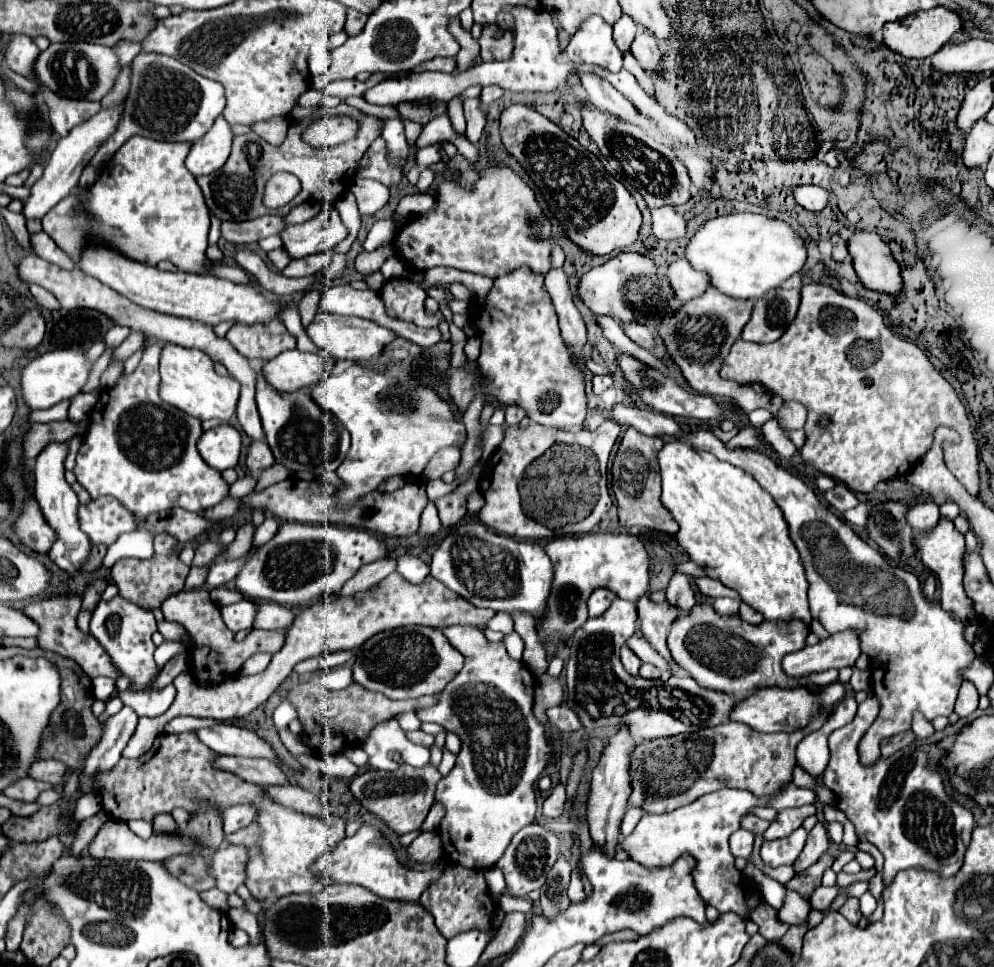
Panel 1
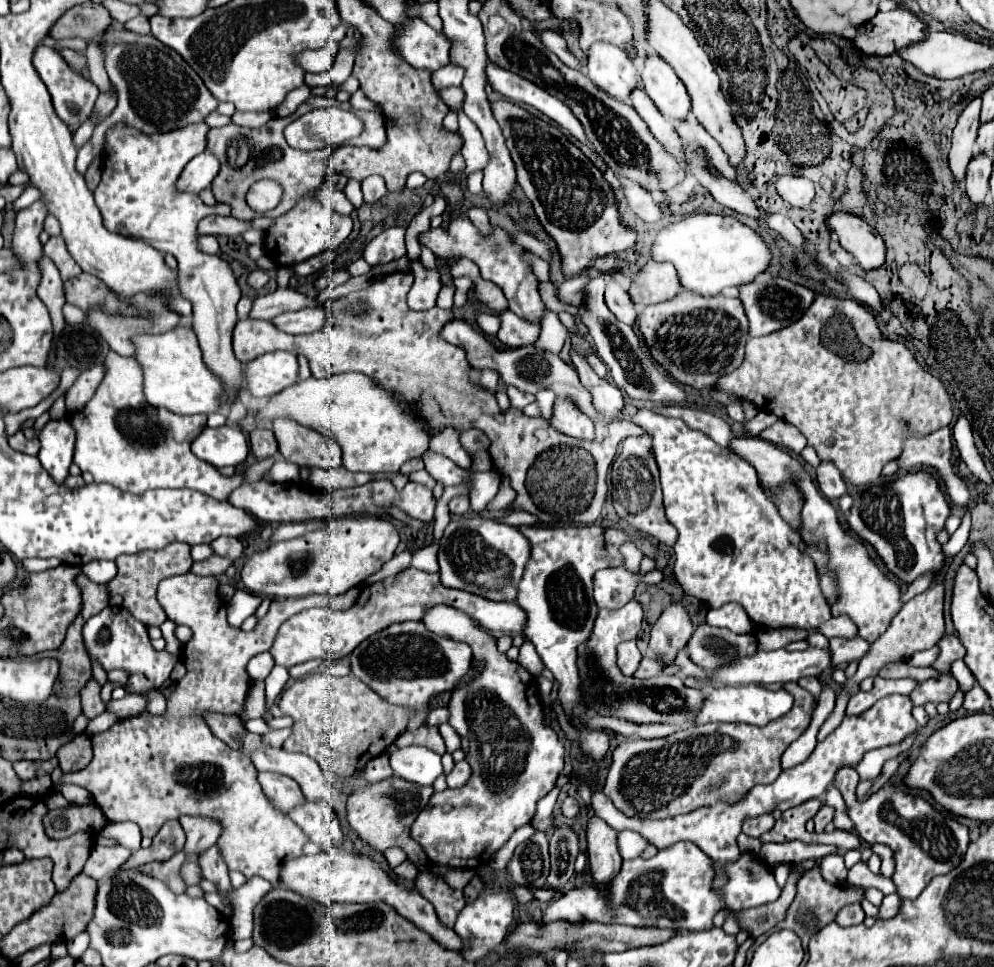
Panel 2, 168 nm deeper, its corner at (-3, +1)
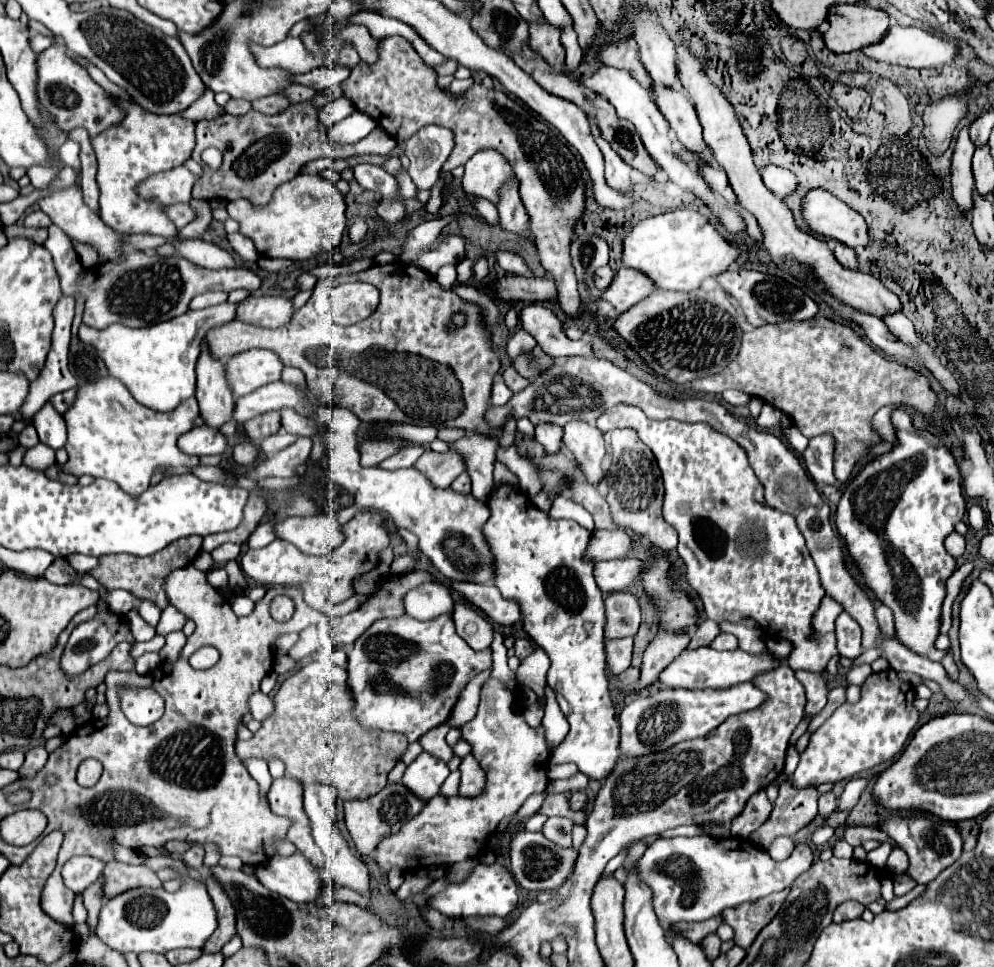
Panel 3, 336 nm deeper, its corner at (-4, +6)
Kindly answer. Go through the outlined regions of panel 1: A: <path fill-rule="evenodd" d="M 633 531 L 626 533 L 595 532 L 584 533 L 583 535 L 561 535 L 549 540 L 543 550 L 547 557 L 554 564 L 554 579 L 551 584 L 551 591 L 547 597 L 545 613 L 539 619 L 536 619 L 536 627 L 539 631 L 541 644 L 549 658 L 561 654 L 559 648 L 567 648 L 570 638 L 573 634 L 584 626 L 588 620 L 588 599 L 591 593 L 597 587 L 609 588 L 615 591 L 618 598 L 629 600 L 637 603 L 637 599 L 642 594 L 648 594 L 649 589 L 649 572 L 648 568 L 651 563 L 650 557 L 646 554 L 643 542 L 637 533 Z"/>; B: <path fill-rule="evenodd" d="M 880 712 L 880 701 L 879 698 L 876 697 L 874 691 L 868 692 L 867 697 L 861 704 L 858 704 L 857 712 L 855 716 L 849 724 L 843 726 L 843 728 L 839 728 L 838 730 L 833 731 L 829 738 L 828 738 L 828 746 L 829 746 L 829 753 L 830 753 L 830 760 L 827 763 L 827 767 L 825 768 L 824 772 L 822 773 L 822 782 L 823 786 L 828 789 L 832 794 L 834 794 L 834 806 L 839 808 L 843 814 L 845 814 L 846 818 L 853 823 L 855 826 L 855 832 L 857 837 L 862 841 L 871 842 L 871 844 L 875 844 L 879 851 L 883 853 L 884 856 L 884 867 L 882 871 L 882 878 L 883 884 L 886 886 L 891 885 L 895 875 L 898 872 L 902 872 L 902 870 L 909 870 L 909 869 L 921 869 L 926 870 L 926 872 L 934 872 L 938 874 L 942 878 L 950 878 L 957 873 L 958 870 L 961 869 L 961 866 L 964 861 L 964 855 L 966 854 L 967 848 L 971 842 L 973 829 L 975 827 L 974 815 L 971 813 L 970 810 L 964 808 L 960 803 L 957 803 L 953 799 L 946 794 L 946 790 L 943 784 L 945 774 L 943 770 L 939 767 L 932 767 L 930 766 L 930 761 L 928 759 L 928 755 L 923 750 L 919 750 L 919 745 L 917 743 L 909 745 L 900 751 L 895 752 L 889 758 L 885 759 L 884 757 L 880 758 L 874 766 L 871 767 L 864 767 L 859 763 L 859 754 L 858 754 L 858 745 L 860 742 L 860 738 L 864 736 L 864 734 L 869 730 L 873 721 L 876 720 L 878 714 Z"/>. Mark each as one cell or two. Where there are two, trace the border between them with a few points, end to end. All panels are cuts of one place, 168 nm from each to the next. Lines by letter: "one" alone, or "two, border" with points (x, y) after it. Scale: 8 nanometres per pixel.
A: one
B: one

